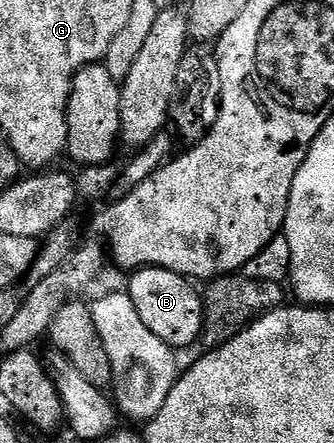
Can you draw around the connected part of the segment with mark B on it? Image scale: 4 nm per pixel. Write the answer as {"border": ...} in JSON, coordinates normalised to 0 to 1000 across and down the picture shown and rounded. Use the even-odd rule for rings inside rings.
{"border":[[[428,603],[392,614],[383,659],[407,704],[419,709],[431,738],[467,756],[467,765],[491,765],[512,788],[542,792],[590,772],[605,756],[605,682],[608,673],[581,655],[584,637],[536,616],[500,607]]]}

